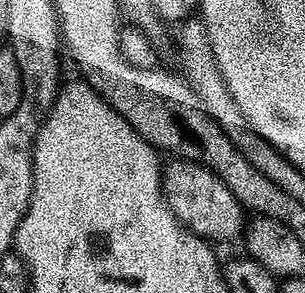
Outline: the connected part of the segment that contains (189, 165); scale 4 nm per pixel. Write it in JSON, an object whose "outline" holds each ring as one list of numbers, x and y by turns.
{"outline":[[174,158,164,168,162,193,166,195,166,204,172,214,184,224,188,231,195,232,207,242,214,240,234,240,243,235,244,209,228,186,216,173,210,172,203,164,194,164,191,160]]}

